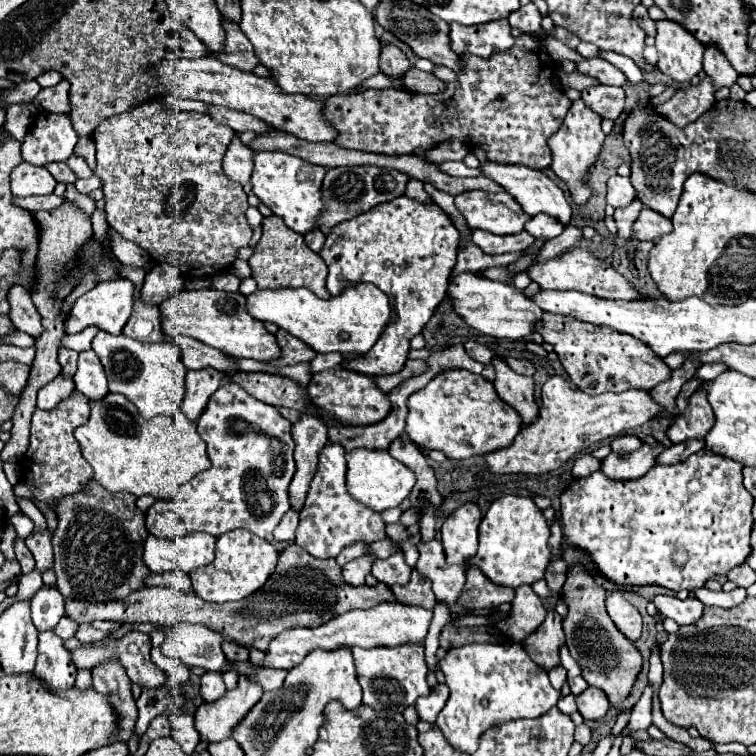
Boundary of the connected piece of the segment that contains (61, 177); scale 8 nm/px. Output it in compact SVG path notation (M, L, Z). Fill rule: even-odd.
M60 161L60 163L48 163L46 169L54 175L56 181L62 181L62 183L74 183L74 181L76 181L76 175L72 173L72 169L68 167L66 161Z

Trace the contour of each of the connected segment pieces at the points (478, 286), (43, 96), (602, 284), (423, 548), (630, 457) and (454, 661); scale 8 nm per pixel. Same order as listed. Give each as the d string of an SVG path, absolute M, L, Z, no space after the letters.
M460 273L454 277L452 285L448 287L450 299L454 299L454 311L464 317L464 321L478 329L484 335L498 337L498 339L524 339L528 337L534 329L536 323L542 321L542 309L532 303L524 293L516 291L512 285L506 283L496 283L484 277L478 277L474 273Z
M62 79L56 87L42 89L34 99L34 105L44 112L69 114L71 107L68 103L68 91L70 91L70 83L68 79Z
M572 249L566 251L564 255L560 255L560 259L550 259L548 263L536 263L530 265L528 275L532 277L532 281L536 281L542 289L576 289L576 291L584 291L588 295L596 295L596 297L604 297L604 299L624 299L624 301L634 301L640 299L642 295L634 289L634 285L624 279L616 269L612 269L606 261L592 257L586 249Z
M432 539L428 543L418 543L418 561L416 571L432 581L432 591L436 593L438 601L446 601L454 613L464 613L460 605L456 605L456 599L460 597L460 591L464 587L464 567L448 567L444 563L444 549L440 541Z
M642 445L642 449L632 451L628 455L612 453L602 461L600 471L608 479L638 479L654 465L654 459L662 449L664 449L662 445L658 449L650 449L648 445Z
M470 643L454 647L440 661L440 669L450 687L450 697L436 725L456 749L470 755L476 751L478 737L486 729L504 721L540 717L556 707L560 699L560 693L550 685L548 673L530 659L522 643Z

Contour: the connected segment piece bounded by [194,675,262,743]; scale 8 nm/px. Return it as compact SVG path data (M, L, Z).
M240 675L238 687L234 691L226 691L214 703L202 703L196 709L196 731L200 739L206 743L218 743L230 739L240 721L248 715L248 711L260 701L262 689L248 677Z

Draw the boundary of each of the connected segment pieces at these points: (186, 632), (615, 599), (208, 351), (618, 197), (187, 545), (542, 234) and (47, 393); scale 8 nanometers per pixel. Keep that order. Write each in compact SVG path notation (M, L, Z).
M178 623L174 629L166 631L162 651L190 667L194 665L208 671L222 669L226 661L220 635L200 623Z
M620 589L610 591L608 599L606 599L606 611L612 617L612 621L616 623L616 627L620 627L620 631L628 637L628 639L638 639L642 633L642 617L638 613L638 609L626 601L624 593Z
M172 337L170 341L174 341L178 347L180 347L180 353L182 353L182 361L188 369L202 369L202 367L214 367L218 371L224 371L226 375L232 375L236 373L236 367L232 363L232 359L214 349L214 347L208 347L204 345L202 341L196 341L192 337Z
M614 175L608 179L608 195L606 195L606 203L612 207L628 207L632 201L636 199L636 189L632 187L628 177L620 177Z
M188 533L180 539L160 539L150 535L144 543L144 563L154 573L172 569L190 573L214 559L216 537L208 533Z
M536 215L536 217L532 217L532 219L526 223L526 231L528 231L534 239L548 241L548 239L558 237L558 235L564 231L564 227L562 227L562 223L556 223L556 219L552 219L550 215Z
M58 375L56 379L46 383L38 391L38 407L40 409L54 409L56 403L60 403L62 399L68 399L74 393L74 389L76 387L74 387L74 379L72 377Z

